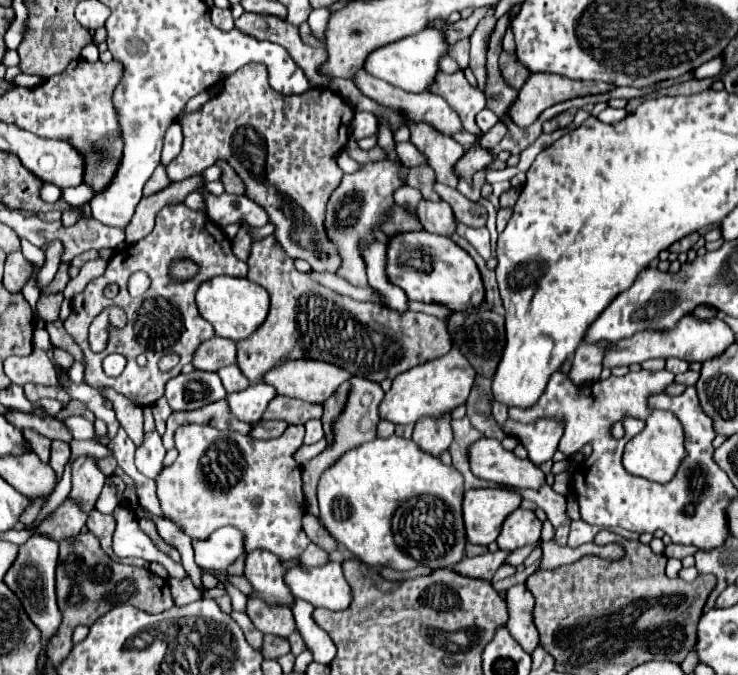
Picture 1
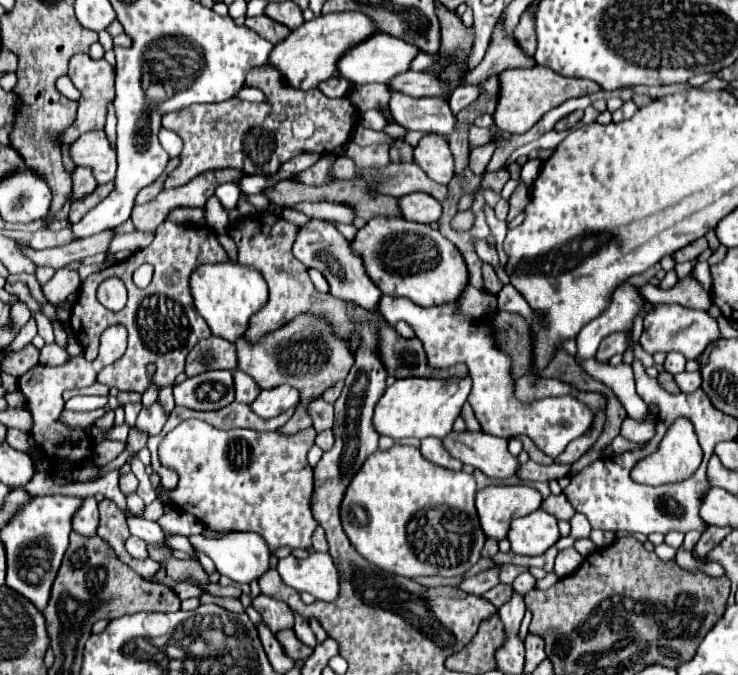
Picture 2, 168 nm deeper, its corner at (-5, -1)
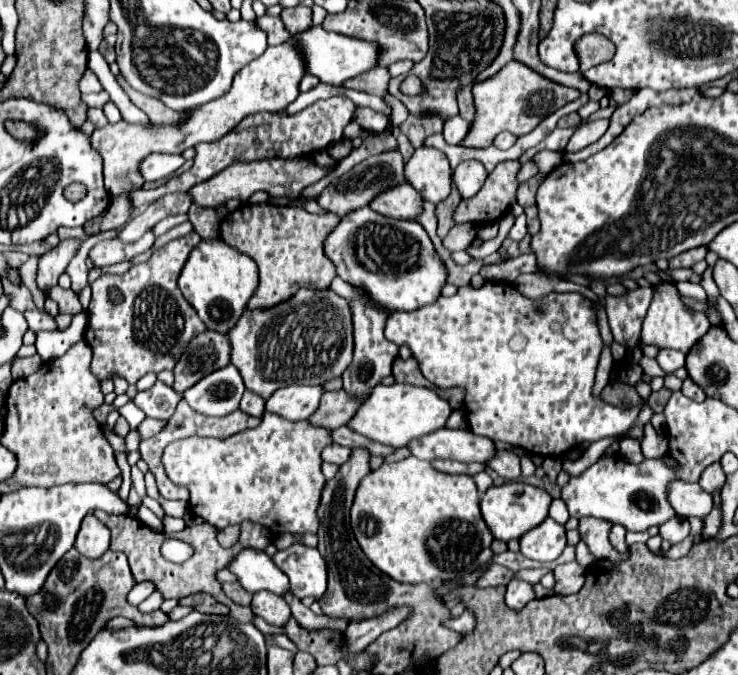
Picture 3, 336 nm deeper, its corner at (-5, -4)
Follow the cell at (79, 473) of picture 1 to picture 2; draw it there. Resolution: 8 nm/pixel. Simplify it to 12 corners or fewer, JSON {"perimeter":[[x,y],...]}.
{"perimeter":[[85,497],[73,515],[73,531],[95,535],[97,499]]}

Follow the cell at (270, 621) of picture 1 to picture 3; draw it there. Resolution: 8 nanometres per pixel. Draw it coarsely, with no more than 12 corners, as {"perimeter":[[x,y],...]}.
{"perimeter":[[253,594],[251,610],[275,626],[291,618],[283,596]]}

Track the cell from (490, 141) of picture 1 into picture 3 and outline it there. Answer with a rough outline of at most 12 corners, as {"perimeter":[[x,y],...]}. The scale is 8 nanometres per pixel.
{"perimeter":[[477,160],[461,162],[453,170],[461,200],[481,190],[487,172]]}

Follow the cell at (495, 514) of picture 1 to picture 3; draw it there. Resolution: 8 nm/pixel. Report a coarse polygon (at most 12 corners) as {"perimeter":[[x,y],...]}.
{"perimeter":[[509,482],[491,486],[481,514],[497,540],[539,526],[551,494]]}

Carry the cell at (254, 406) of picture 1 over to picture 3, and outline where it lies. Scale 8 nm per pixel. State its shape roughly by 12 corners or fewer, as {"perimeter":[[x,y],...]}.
{"perimeter":[[285,386],[267,410],[307,420],[319,408],[323,386]]}

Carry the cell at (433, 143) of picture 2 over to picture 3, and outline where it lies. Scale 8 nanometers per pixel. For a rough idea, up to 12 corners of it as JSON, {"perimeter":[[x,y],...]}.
{"perimeter":[[429,146],[413,152],[405,178],[425,202],[451,192],[447,156]]}

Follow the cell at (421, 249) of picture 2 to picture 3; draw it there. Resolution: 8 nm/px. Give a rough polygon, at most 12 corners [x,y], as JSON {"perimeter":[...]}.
{"perimeter":[[369,206],[325,238],[339,278],[391,312],[435,302],[447,268],[419,222]]}

